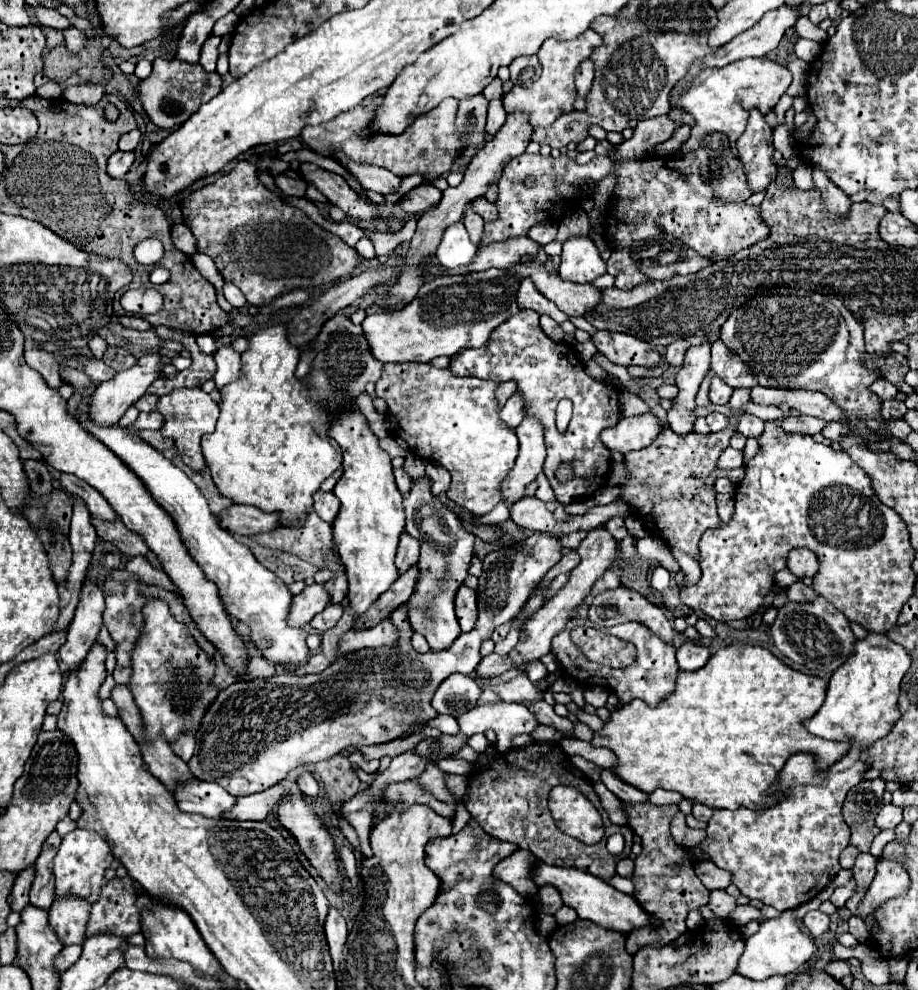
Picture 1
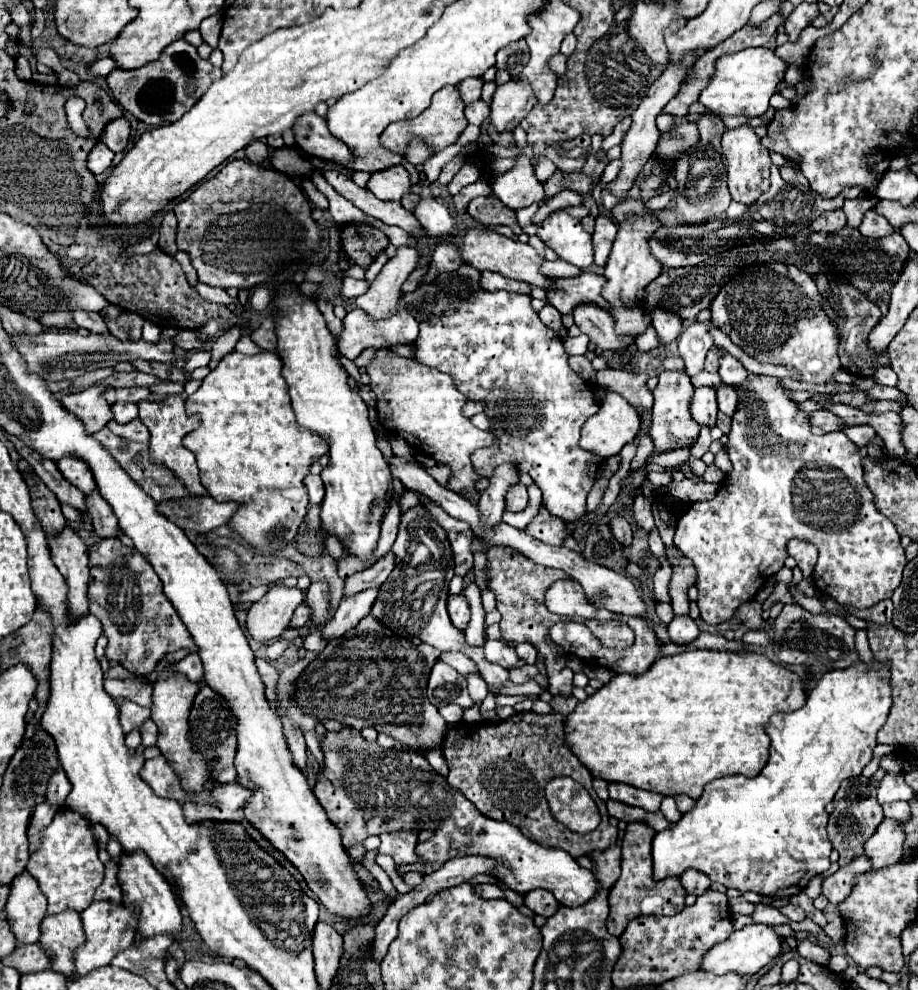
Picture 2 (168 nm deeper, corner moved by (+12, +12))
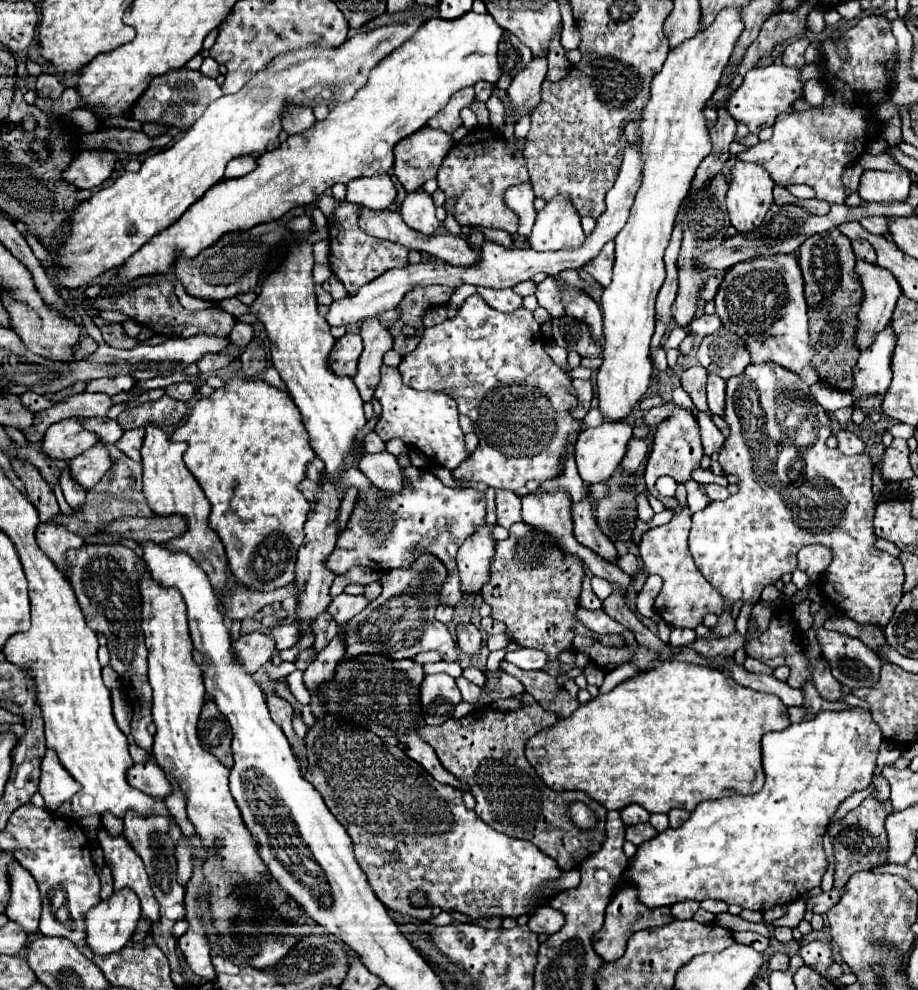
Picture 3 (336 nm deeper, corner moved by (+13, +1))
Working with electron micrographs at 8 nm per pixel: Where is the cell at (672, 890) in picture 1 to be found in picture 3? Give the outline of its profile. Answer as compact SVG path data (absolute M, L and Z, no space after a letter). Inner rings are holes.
M625 885L609 901L607 913L605 913L605 923L593 937L593 949L603 961L615 961L615 959L619 959L625 953L627 939L633 933L637 933L641 929L649 929L649 927L663 927L663 925L669 925L671 921L673 921L673 917L671 917L671 909L669 907L647 909L645 905L641 905L637 901L637 889L633 885Z

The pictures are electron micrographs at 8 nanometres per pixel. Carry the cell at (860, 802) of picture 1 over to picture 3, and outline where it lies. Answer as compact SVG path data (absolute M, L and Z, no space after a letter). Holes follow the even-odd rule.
M867 797L857 809L849 811L843 819L829 825L829 837L835 851L835 889L843 889L849 877L857 871L871 871L873 867L885 865L885 849L889 849L885 833L885 817L893 811L891 803L881 803L877 797Z

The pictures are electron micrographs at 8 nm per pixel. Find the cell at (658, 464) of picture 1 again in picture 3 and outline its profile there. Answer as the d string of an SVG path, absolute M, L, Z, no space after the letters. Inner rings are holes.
M721 327L717 333L705 337L697 349L699 363L709 371L723 379L729 379L751 363L749 351L745 351L745 341L729 329Z

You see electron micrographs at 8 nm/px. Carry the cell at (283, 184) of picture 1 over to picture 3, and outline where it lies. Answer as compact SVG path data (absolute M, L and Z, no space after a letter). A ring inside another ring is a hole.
M243 155L243 157L237 157L237 159L233 159L233 161L229 161L227 163L227 171L225 171L225 179L231 179L231 177L241 177L241 175L245 175L245 173L249 173L249 171L253 171L255 169L255 157L251 157L251 155Z

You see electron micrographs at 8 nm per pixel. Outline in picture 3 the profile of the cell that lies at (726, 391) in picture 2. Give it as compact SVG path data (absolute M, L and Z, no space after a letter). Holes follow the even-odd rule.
M709 373L707 377L707 403L713 415L723 415L725 405L725 379Z

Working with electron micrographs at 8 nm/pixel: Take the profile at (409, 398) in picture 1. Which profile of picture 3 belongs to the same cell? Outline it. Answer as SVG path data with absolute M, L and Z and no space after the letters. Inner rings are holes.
M387 365L381 367L381 381L375 389L375 397L383 407L381 419L375 425L375 433L383 441L399 437L407 445L417 447L427 457L433 457L435 463L447 469L455 469L459 463L463 463L469 457L465 451L463 431L457 421L459 413L453 397L437 391L415 391L401 381L401 373L397 367L387 367Z

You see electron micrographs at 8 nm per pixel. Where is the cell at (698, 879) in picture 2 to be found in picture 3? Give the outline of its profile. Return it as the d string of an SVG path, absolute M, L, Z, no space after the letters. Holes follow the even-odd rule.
M683 901L683 903L675 903L671 907L671 915L673 915L673 919L685 921L685 919L693 919L697 909L699 909L697 901Z

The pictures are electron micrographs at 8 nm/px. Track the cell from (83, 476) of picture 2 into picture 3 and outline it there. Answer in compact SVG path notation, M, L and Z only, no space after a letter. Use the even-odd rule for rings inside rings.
M101 441L93 445L93 449L87 449L83 455L69 461L73 479L85 489L91 489L111 469L111 463L109 451Z

